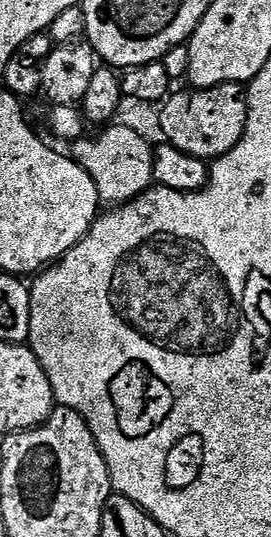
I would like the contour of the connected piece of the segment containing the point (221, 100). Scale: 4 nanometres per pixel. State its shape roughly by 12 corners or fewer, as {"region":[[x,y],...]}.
{"region":[[241,84],[166,97],[158,124],[181,152],[213,162],[248,122]]}

